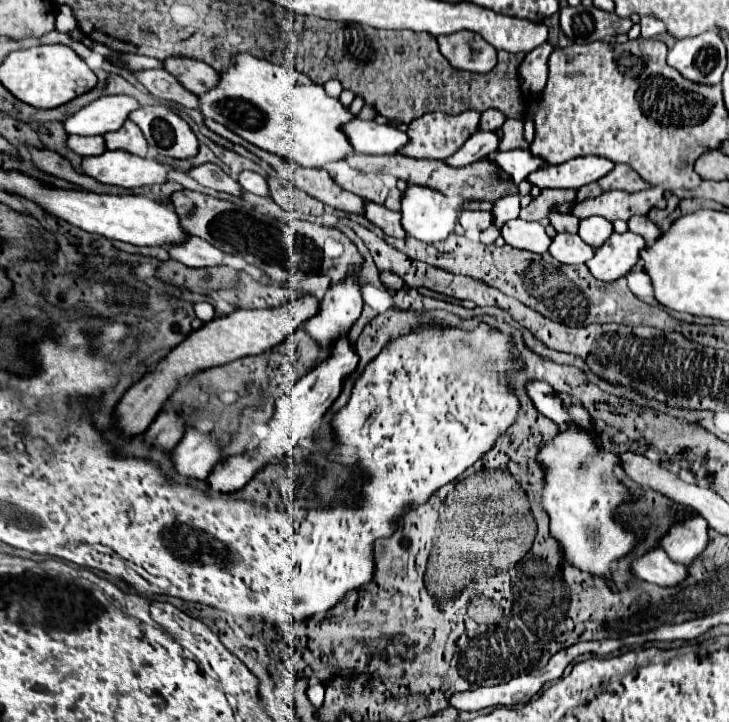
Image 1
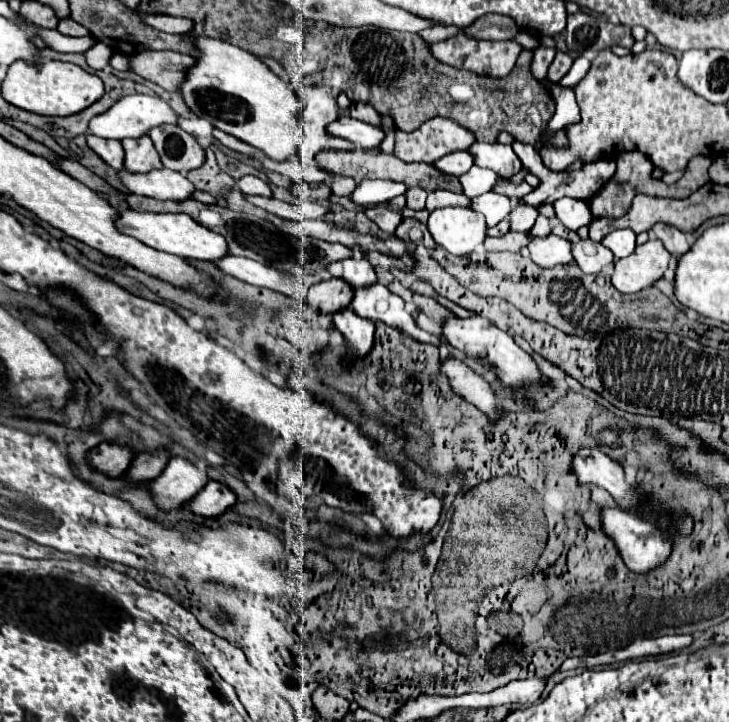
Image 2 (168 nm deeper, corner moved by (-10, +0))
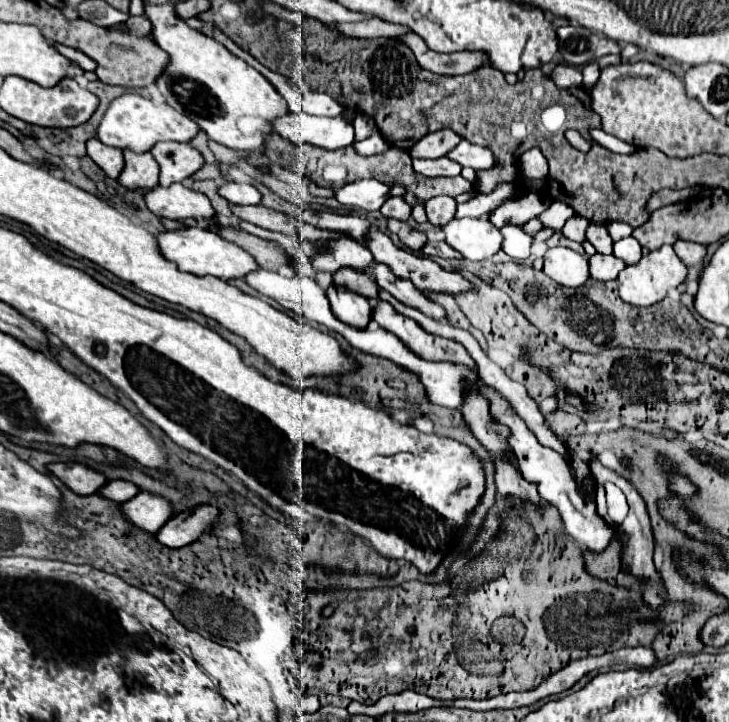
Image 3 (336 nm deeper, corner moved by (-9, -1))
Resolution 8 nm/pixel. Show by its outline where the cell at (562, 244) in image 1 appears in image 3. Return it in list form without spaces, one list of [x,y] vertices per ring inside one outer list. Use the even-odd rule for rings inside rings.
[[[597,252],[589,256],[589,272],[591,272],[591,278],[595,280],[615,280],[621,268],[625,268],[625,262],[621,262],[613,254],[605,256]]]

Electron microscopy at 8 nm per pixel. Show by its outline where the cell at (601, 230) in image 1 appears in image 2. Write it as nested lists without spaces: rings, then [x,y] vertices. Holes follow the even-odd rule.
[[[616,229],[604,237],[602,245],[608,247],[616,259],[628,257],[636,249],[636,233],[630,229]]]

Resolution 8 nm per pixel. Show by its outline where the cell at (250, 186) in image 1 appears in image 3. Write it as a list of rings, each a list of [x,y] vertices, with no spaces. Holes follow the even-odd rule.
[[[227,182],[219,186],[219,194],[229,200],[231,204],[261,204],[261,194],[253,184],[237,184],[237,182]]]

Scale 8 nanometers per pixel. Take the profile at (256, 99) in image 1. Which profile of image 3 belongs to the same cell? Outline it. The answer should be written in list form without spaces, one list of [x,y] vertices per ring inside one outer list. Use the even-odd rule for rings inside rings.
[[[173,2],[145,6],[145,12],[153,24],[155,42],[171,56],[169,66],[157,78],[165,102],[197,122],[211,140],[233,150],[263,152],[265,138],[273,132],[273,120],[289,112],[287,102],[275,86],[245,60],[229,52],[221,42],[189,28],[175,14]]]

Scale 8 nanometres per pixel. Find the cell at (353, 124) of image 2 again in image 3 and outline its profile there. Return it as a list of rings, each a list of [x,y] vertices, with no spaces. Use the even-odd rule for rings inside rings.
[[[287,112],[285,116],[273,120],[273,130],[295,144],[313,144],[327,150],[351,146],[355,142],[353,124],[343,116],[317,118],[309,114]]]

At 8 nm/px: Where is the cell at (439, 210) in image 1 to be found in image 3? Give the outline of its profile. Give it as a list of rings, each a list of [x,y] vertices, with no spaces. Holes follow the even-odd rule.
[[[453,218],[441,230],[445,232],[445,242],[467,260],[491,258],[501,248],[501,234],[487,218]]]

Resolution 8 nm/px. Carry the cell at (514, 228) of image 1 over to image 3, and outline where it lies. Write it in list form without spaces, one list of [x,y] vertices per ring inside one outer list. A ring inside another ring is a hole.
[[[549,248],[543,256],[543,272],[563,286],[581,286],[589,278],[587,258],[571,248]]]

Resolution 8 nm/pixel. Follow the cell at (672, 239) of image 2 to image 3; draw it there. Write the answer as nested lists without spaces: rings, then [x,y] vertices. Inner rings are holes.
[[[677,240],[673,244],[673,250],[675,254],[689,266],[689,264],[695,264],[695,262],[703,262],[705,258],[705,246],[703,244],[697,244],[697,242],[687,242],[687,240]]]

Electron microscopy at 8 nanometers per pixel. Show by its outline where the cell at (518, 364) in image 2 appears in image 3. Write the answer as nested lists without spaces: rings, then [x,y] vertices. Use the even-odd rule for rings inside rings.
[[[375,264],[375,274],[377,274],[377,284],[387,290],[389,294],[393,294],[399,302],[403,302],[405,306],[411,306],[419,312],[423,312],[429,318],[435,320],[445,320],[447,312],[443,310],[443,306],[439,306],[437,302],[429,300],[423,292],[419,292],[411,282],[405,282],[403,278],[397,278],[395,274],[391,274],[391,270],[387,266]]]

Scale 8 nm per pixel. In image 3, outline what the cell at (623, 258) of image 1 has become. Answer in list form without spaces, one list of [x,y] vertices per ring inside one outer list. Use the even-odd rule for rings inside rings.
[[[661,246],[649,254],[645,254],[637,264],[625,266],[621,270],[621,274],[617,276],[617,286],[619,286],[619,296],[633,304],[633,306],[651,306],[657,304],[659,300],[665,298],[669,288],[679,286],[687,276],[687,268],[685,264],[677,258],[677,254],[673,252],[671,246]]]

